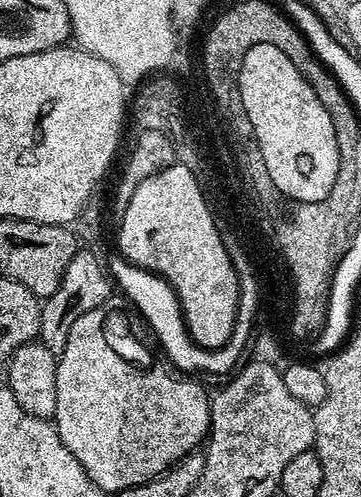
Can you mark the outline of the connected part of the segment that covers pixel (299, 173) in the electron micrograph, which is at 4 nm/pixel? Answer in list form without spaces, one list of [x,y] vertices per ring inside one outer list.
[[[268,43],[252,47],[242,57],[237,85],[244,111],[251,120],[272,183],[283,198],[319,201],[332,191],[340,167],[336,132],[329,110],[283,51]]]

